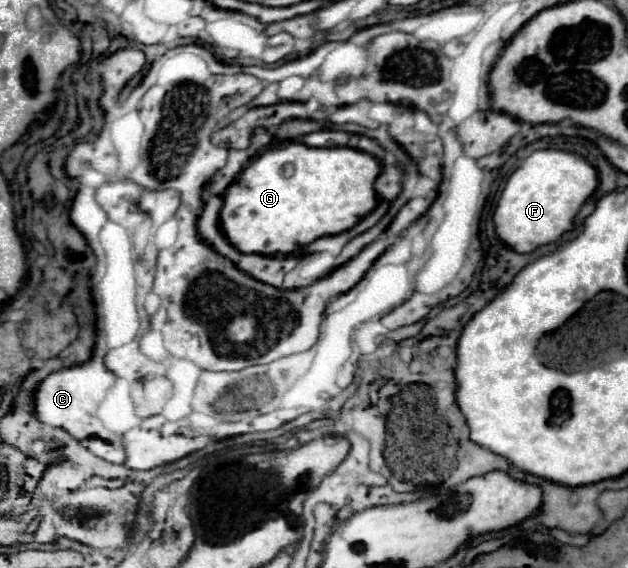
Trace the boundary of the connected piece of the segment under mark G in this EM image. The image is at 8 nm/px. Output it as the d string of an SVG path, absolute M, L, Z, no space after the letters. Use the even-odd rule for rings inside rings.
M289 141L265 149L223 193L221 229L243 253L291 255L325 235L351 229L377 205L375 179L381 165L373 155L351 147L309 147Z

